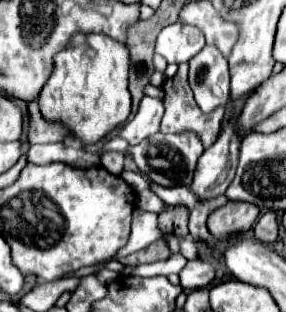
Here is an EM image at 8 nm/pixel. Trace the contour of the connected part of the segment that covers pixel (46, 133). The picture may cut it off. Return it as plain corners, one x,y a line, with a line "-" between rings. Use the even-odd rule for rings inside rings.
38,101
28,103
28,143
36,145
36,143
58,143
64,137
68,137
68,131
56,123
48,123
42,119
40,109
38,109

